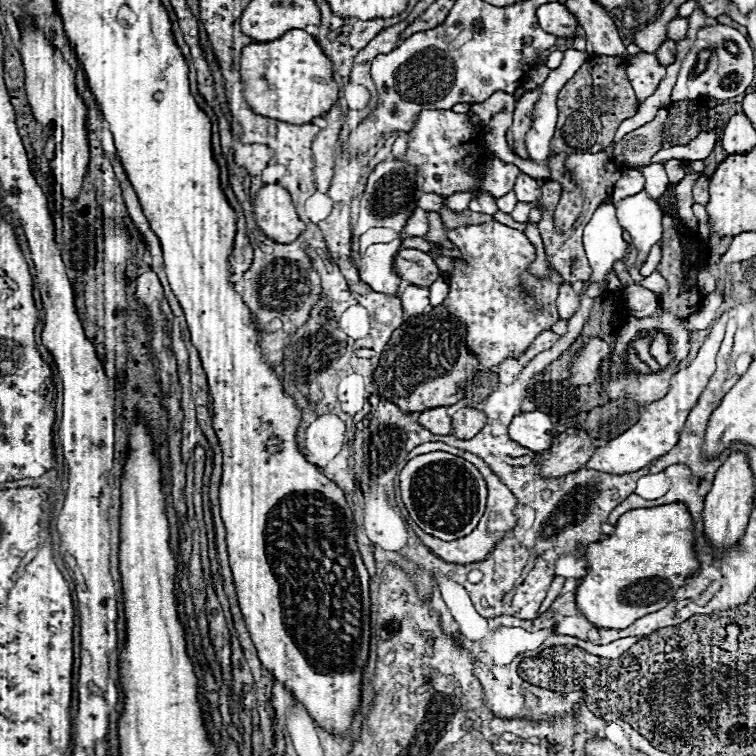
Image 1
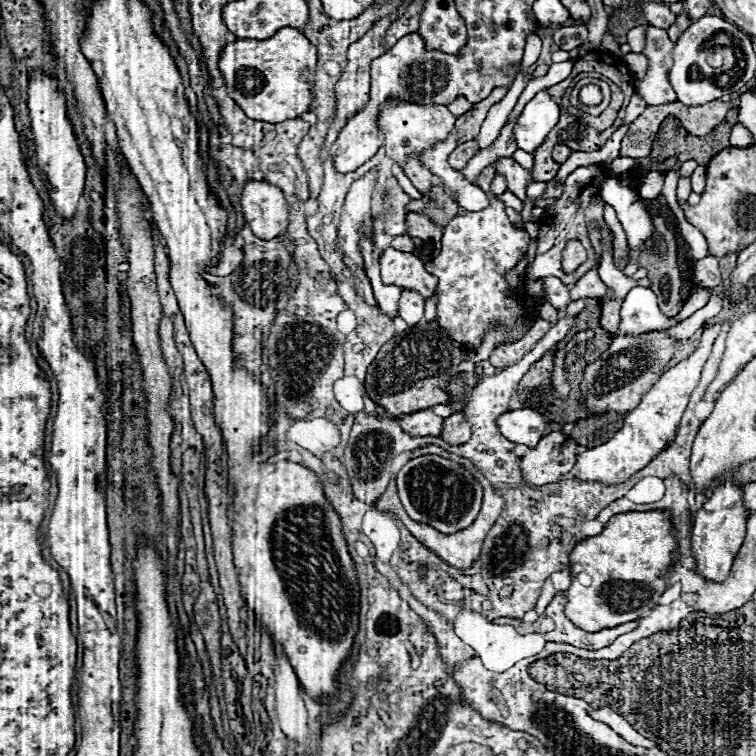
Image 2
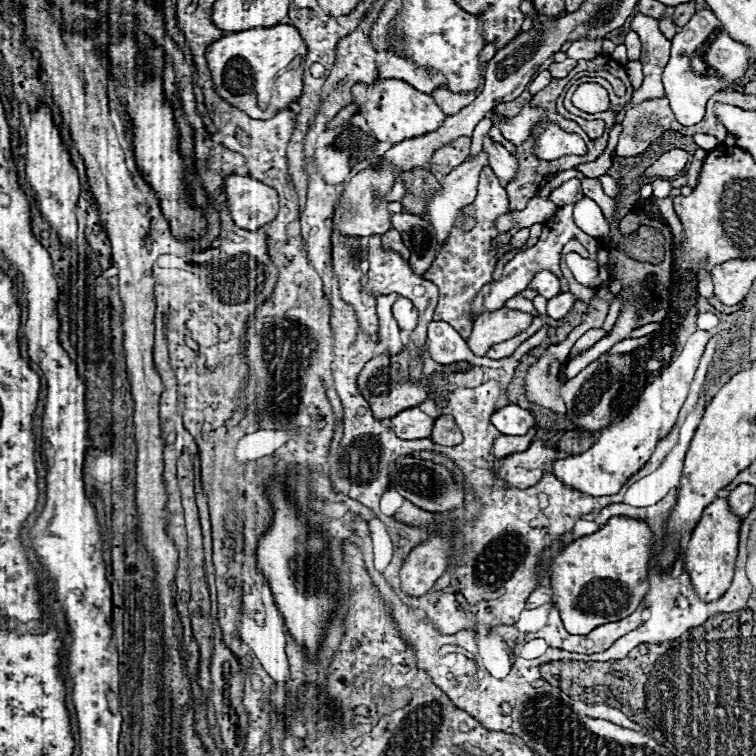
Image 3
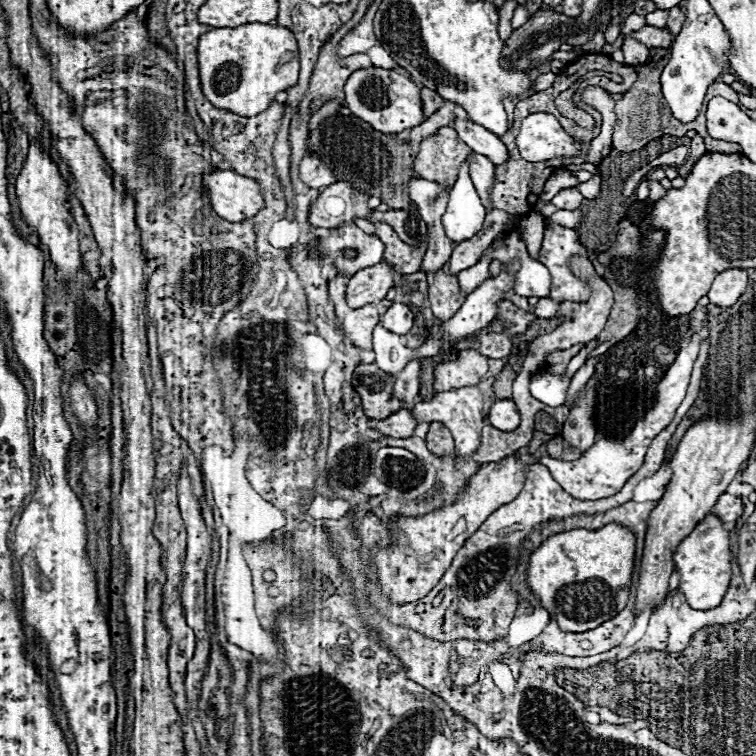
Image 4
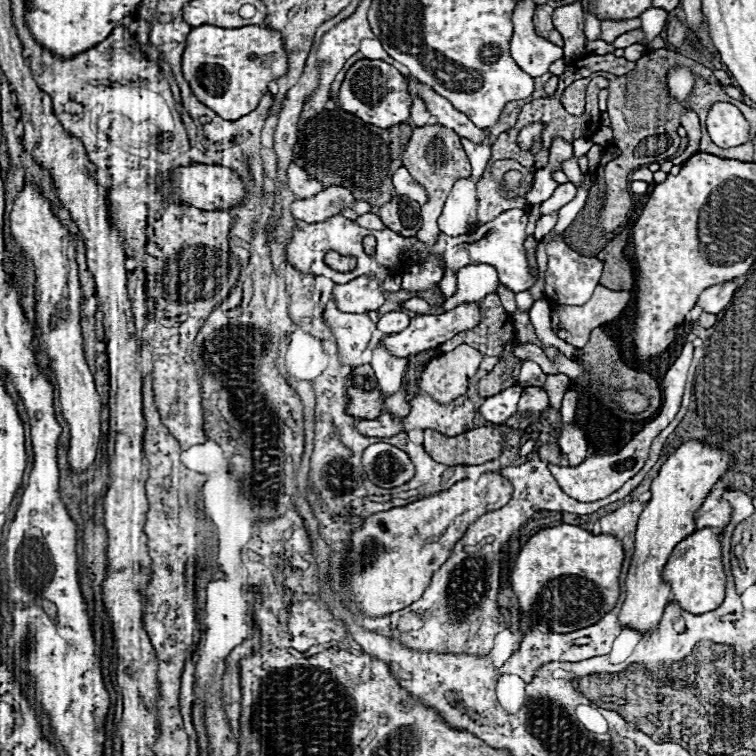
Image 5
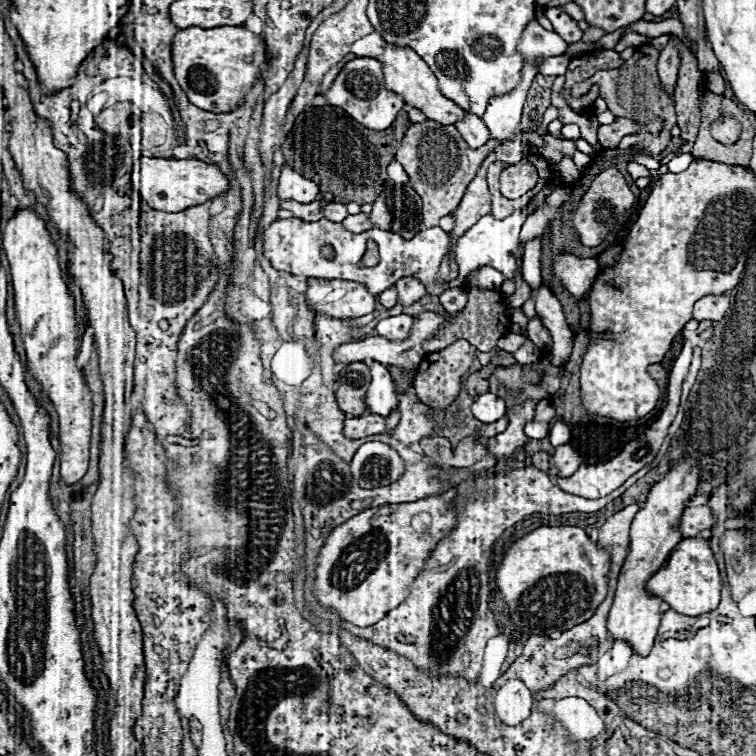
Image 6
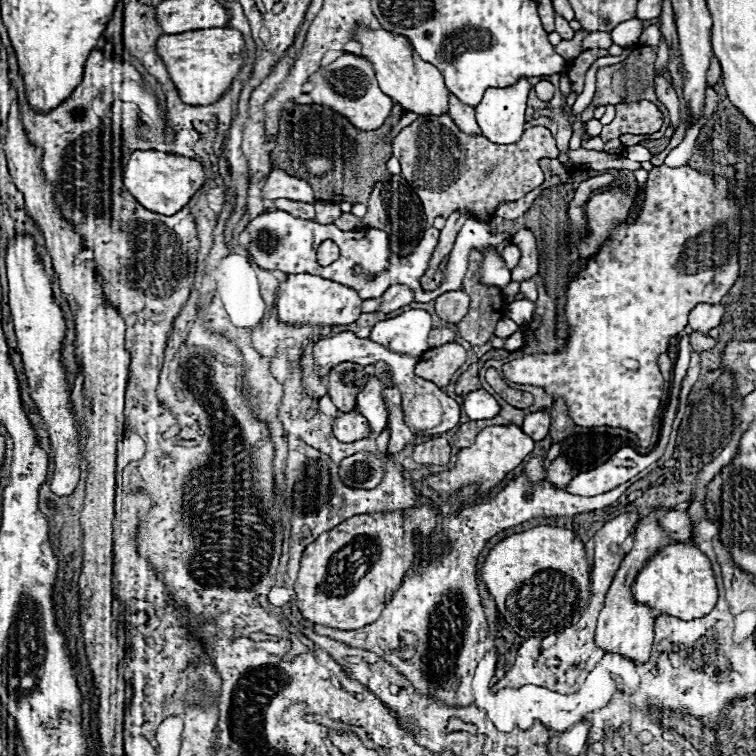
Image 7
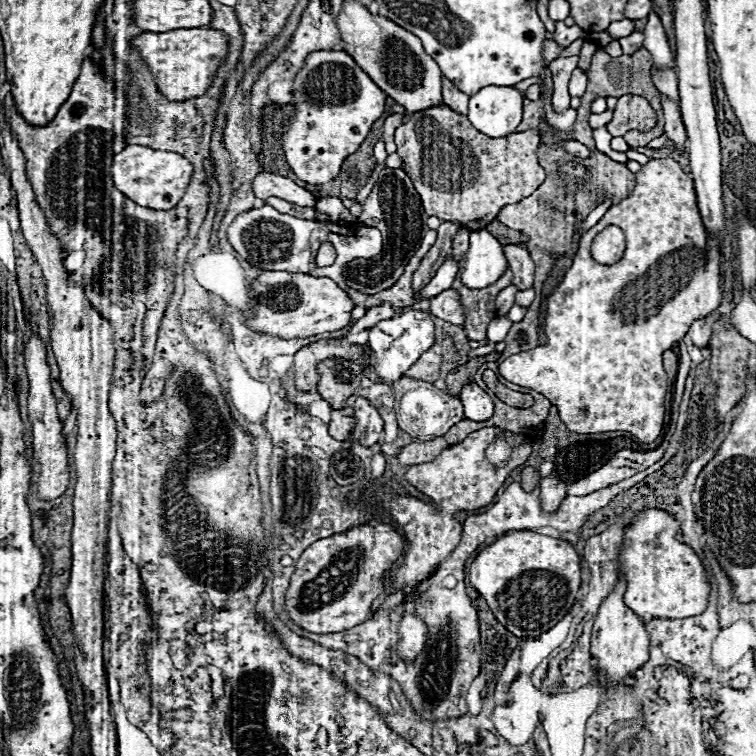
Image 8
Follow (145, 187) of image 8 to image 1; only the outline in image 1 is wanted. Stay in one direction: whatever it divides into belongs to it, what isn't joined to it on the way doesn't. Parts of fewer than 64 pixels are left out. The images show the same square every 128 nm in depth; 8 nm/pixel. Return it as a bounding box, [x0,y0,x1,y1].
[254,184,306,244]

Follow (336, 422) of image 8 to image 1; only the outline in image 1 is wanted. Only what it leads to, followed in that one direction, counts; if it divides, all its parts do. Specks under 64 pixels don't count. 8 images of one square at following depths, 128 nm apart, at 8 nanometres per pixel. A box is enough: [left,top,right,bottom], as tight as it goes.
[418,406,452,436]

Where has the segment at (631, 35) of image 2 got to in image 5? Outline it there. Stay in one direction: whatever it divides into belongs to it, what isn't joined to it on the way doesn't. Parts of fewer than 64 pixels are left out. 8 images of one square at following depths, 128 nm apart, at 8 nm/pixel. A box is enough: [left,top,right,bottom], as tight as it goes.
[624,44,646,62]

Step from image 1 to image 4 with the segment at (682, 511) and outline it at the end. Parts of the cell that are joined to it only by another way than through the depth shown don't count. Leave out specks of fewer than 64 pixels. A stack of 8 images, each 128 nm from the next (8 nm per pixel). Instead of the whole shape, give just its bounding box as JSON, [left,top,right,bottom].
[526,524,636,632]

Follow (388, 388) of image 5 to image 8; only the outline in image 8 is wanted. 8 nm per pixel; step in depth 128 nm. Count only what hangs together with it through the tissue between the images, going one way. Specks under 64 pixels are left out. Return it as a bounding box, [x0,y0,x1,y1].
[350,396,384,446]

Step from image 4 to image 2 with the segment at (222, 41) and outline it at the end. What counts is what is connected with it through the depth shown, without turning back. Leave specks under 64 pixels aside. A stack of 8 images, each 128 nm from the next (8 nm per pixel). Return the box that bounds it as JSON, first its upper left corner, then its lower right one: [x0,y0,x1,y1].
[220,28,318,124]

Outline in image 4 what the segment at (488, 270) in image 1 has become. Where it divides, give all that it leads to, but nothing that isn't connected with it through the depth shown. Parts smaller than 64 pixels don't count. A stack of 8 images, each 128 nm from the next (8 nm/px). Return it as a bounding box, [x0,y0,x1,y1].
[428,152,494,320]

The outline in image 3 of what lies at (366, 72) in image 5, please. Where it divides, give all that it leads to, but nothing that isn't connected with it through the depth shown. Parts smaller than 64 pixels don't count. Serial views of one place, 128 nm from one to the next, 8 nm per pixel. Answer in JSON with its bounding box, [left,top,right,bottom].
[352,80,446,144]

